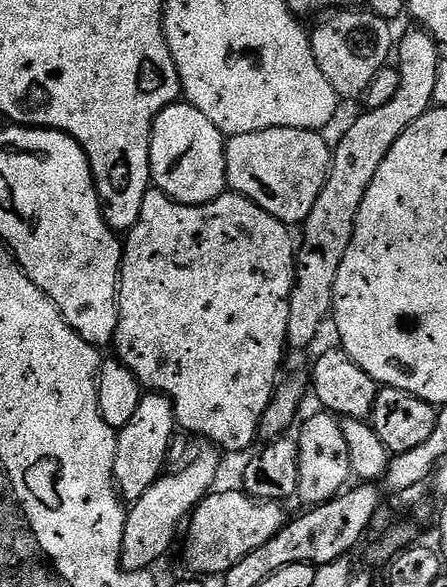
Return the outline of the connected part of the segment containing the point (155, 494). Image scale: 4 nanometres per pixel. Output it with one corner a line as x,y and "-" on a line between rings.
214,448
202,450
190,466
178,470
175,474
163,473
162,477
140,496
126,511
124,540
122,541
122,566
125,570
150,570
170,550
174,537
179,537
180,527
194,513
206,495
215,489
214,481
218,478
219,451

